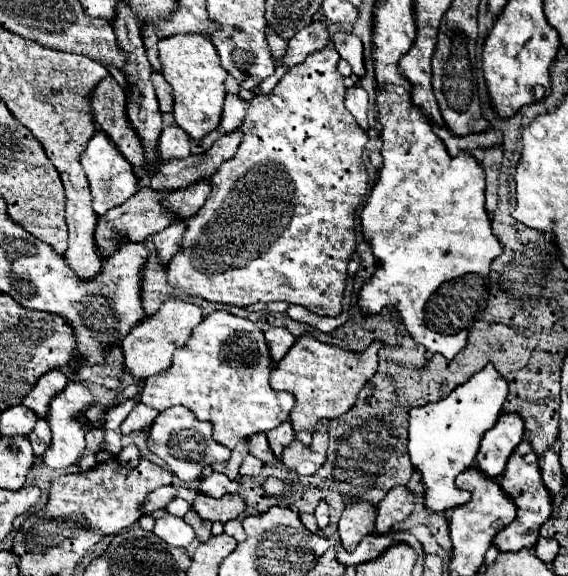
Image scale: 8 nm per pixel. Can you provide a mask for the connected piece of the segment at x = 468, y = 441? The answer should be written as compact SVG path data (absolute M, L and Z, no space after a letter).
M486 364L468 382L456 386L446 398L410 410L408 454L414 468L422 472L422 482L426 484L426 506L430 510L450 510L472 498L470 492L460 490L454 480L460 472L474 464L480 440L498 422L506 396L506 380L500 376L494 364Z

